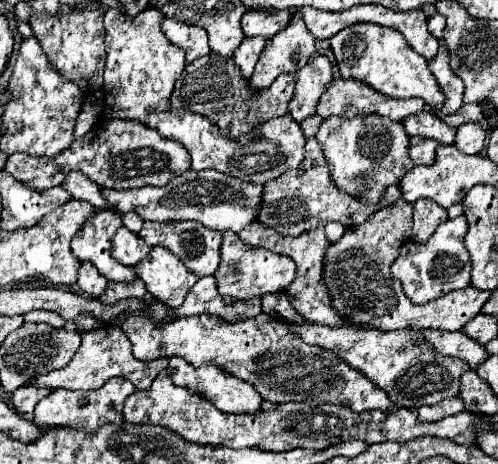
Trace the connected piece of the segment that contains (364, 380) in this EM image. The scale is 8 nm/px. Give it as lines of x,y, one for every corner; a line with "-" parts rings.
260,313
254,319
244,319
236,323
224,323
218,317
194,315
178,317
164,323
162,331
150,319
128,317
122,327
132,344
132,353
140,361
152,361
158,357
180,355
194,367
202,363
216,363
226,369
230,375
248,381
270,403
332,403
344,405
352,411
390,411
394,403
378,391
378,387
354,367
348,367
334,351
324,351
322,347
312,347
304,343
298,335
292,335
288,321
282,317

